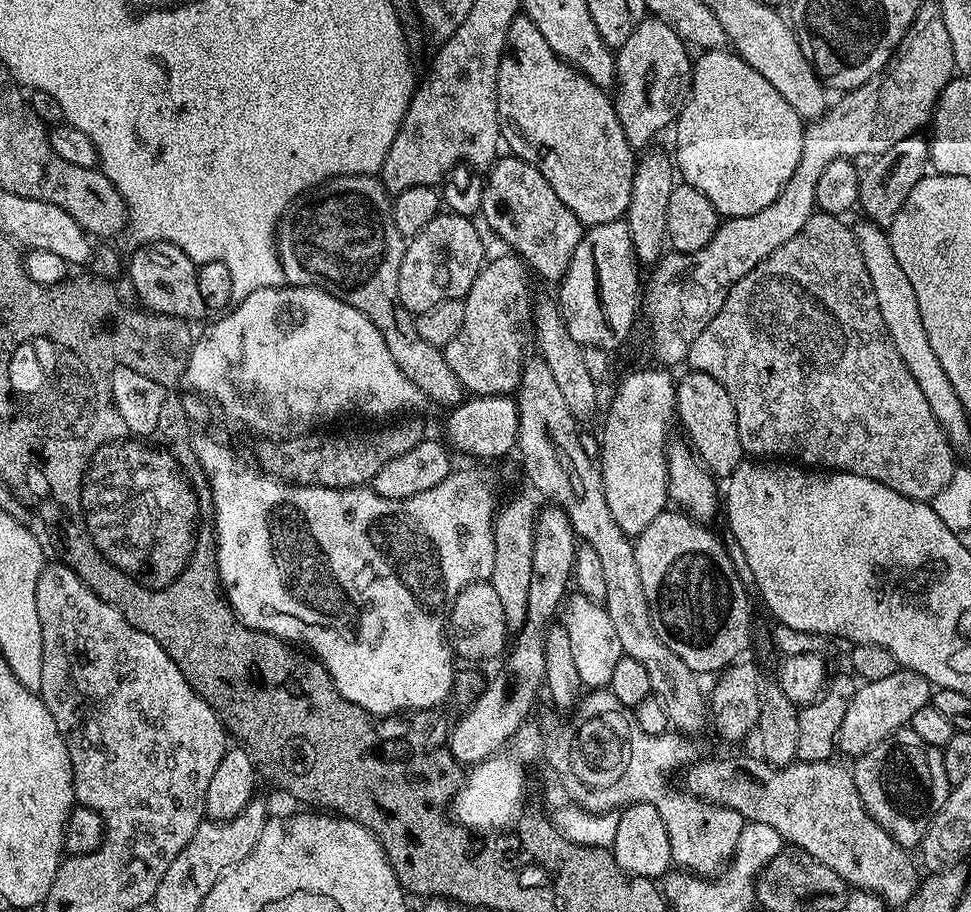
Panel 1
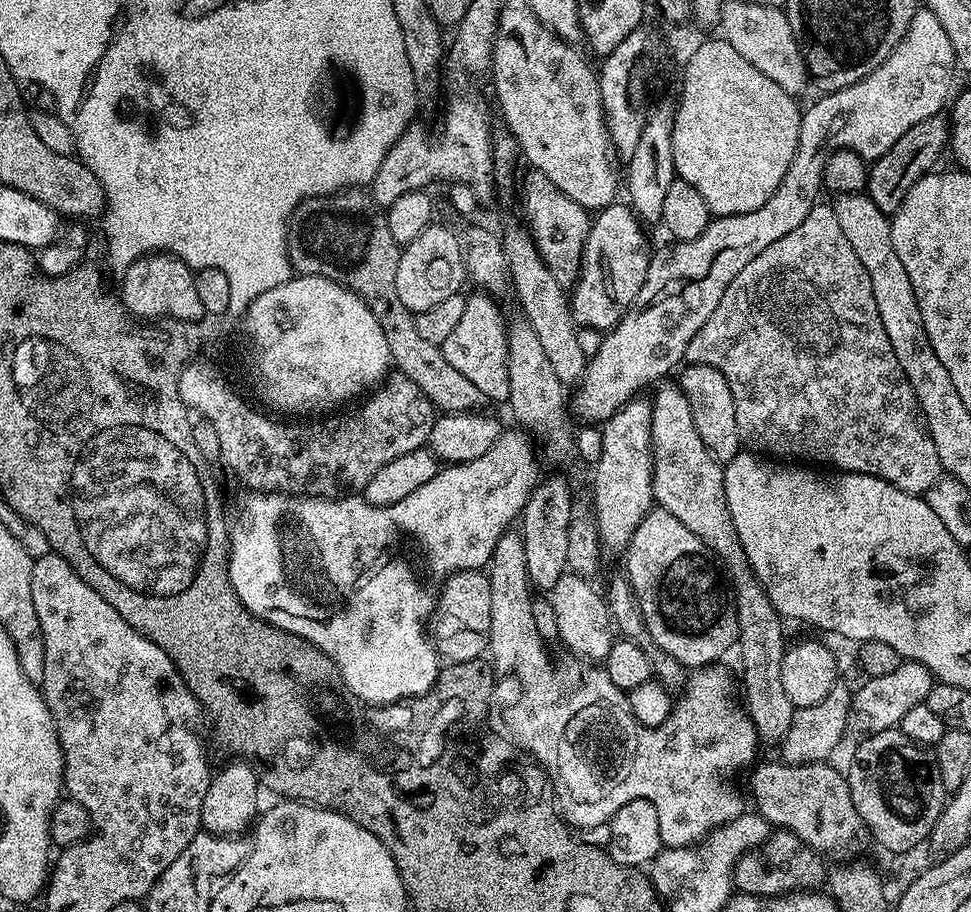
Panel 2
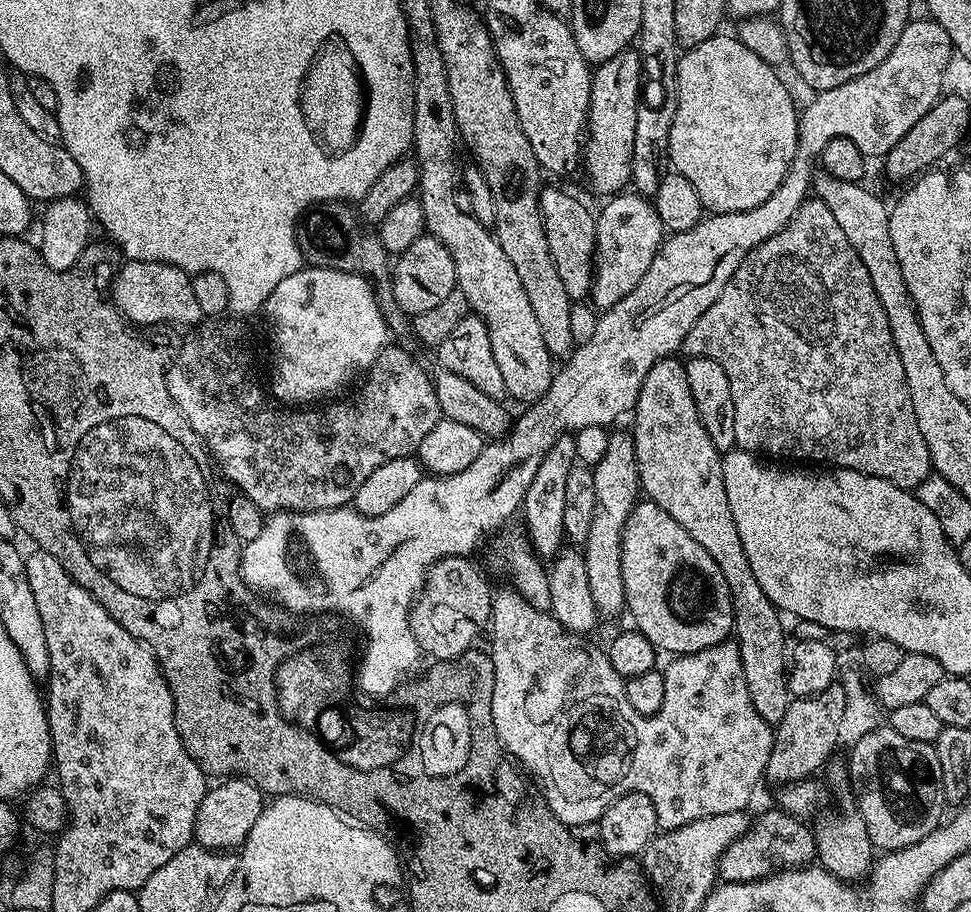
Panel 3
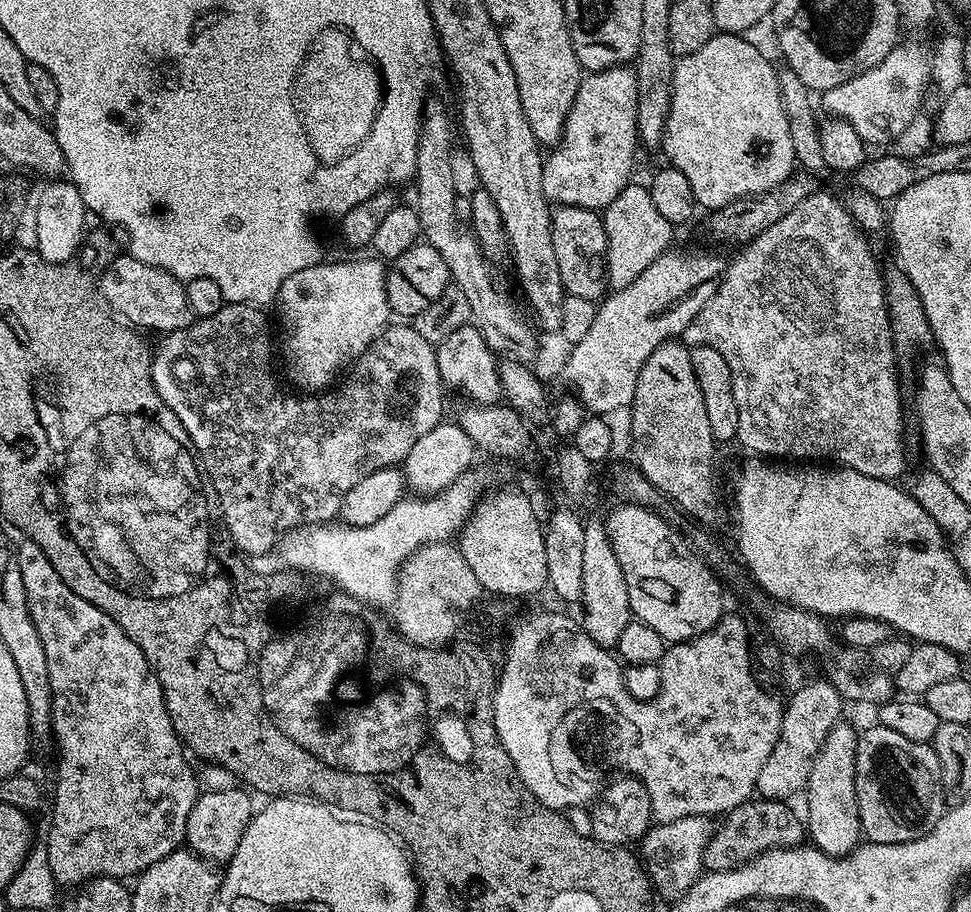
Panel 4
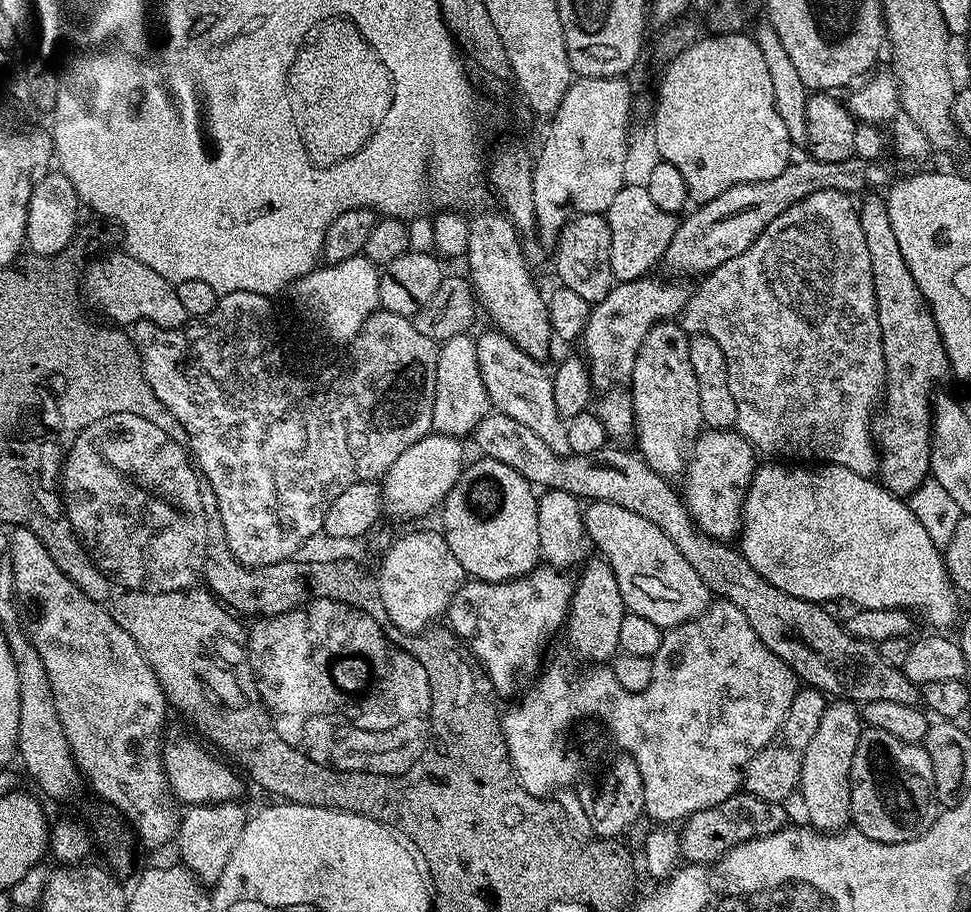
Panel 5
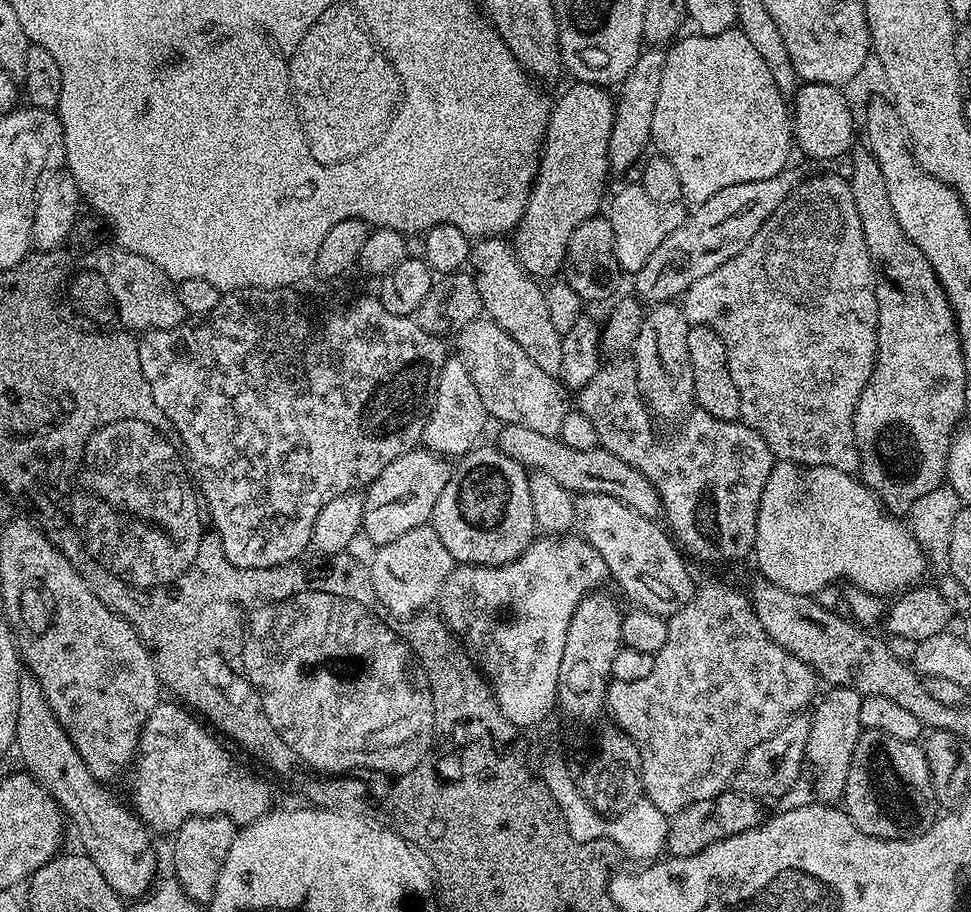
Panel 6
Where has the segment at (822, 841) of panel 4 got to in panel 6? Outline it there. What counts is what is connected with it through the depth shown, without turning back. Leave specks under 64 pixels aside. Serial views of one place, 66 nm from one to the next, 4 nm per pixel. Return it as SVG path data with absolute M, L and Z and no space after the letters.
M829 687L827 691L824 697L821 695L815 701L811 709L812 725L810 726L810 738L806 738L804 759L807 767L809 769L812 767L812 772L816 775L815 799L832 806L844 799L846 778L850 774L850 762L862 731L860 719L864 697L853 688Z

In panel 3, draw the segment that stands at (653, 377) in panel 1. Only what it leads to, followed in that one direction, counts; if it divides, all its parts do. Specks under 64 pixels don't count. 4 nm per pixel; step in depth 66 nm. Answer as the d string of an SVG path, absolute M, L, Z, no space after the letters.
M613 431L609 435L606 455L602 457L602 462L594 465L592 473L596 505L594 519L590 522L590 534L582 546L582 555L586 562L586 579L590 582L590 595L594 598L597 613L601 617L616 616L626 608L622 582L622 534L626 518L630 518L642 492L636 450L627 431Z

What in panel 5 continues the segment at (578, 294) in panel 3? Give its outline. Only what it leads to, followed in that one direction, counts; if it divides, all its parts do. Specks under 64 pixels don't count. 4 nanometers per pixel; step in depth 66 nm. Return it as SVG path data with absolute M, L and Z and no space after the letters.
M601 214L574 216L560 231L554 251L556 251L556 276L563 287L574 290L590 305L602 302L606 294L617 283L614 270L610 266L610 226Z

